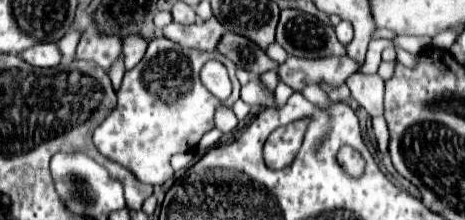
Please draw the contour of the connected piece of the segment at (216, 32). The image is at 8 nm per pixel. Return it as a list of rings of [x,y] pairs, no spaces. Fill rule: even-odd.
[[[216,17],[208,19],[208,21],[198,21],[194,25],[178,25],[172,23],[164,29],[164,35],[182,45],[182,47],[194,47],[200,51],[216,51],[218,41],[222,39],[222,33],[226,33],[226,29],[222,29],[220,21]]]

